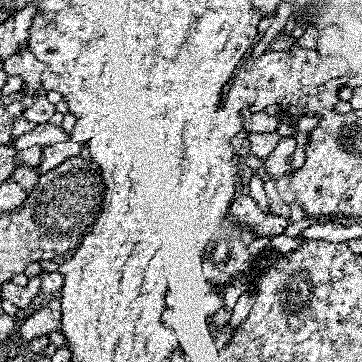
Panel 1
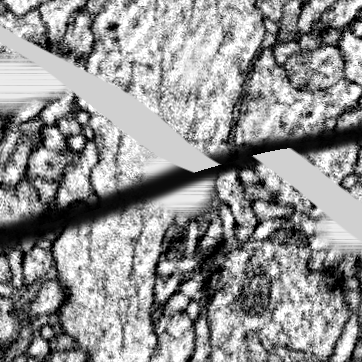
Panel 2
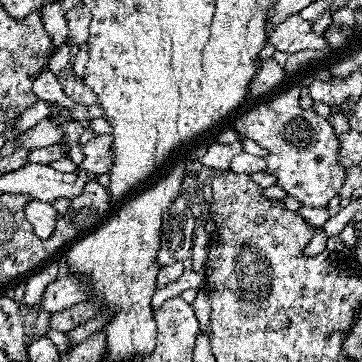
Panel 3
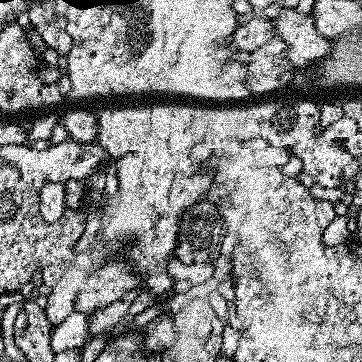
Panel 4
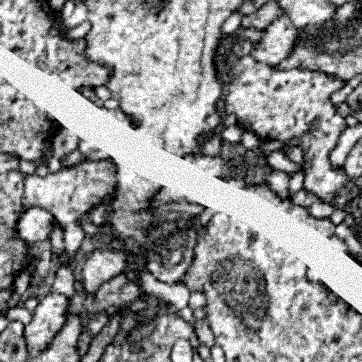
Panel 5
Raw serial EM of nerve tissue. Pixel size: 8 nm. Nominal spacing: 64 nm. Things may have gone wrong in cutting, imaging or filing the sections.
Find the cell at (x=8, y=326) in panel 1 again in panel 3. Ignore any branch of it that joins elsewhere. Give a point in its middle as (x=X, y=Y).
(x=1, y=322)

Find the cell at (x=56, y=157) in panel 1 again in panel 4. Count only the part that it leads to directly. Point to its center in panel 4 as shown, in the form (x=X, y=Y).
(x=78, y=122)

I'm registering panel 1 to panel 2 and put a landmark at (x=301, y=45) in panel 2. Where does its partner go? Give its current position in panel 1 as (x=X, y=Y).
(x=294, y=26)

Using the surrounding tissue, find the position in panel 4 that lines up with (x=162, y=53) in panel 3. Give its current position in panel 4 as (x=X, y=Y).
(x=145, y=82)

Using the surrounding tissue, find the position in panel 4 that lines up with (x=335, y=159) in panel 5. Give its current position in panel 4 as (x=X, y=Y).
(x=332, y=145)

